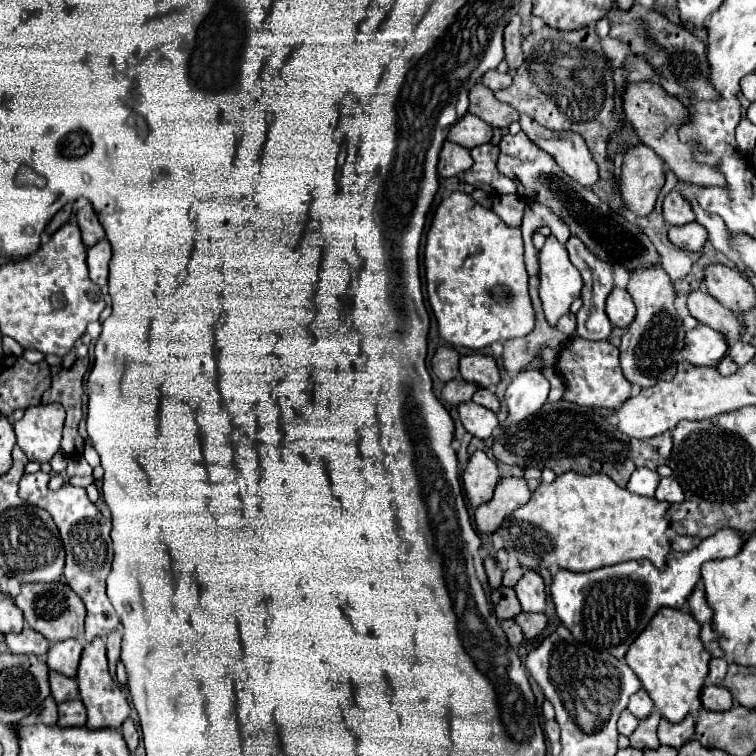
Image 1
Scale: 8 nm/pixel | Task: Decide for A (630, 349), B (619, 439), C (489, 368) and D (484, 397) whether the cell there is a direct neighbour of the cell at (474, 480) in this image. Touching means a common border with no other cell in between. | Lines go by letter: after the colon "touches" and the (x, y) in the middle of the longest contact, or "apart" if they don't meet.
A: apart
B: touches (493, 458)
C: apart
D: apart

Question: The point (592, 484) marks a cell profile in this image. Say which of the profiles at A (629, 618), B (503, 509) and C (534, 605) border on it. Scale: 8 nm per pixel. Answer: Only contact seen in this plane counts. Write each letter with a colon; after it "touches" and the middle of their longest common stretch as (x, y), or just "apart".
A: touches (618, 563)
B: touches (514, 511)
C: touches (531, 568)

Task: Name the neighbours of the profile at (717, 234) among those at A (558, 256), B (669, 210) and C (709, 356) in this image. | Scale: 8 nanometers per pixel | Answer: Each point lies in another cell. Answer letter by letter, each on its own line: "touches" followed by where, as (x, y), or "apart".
A: apart
B: touches (688, 203)
C: apart

